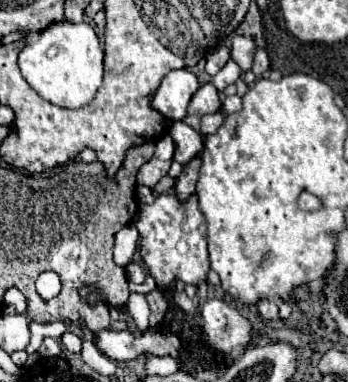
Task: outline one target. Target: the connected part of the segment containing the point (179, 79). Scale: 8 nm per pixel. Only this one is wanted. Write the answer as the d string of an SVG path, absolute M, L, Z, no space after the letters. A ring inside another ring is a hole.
M174 69L162 79L162 85L158 87L152 99L152 105L166 119L180 121L188 115L188 103L192 95L198 91L198 87L200 87L200 81L192 71Z

